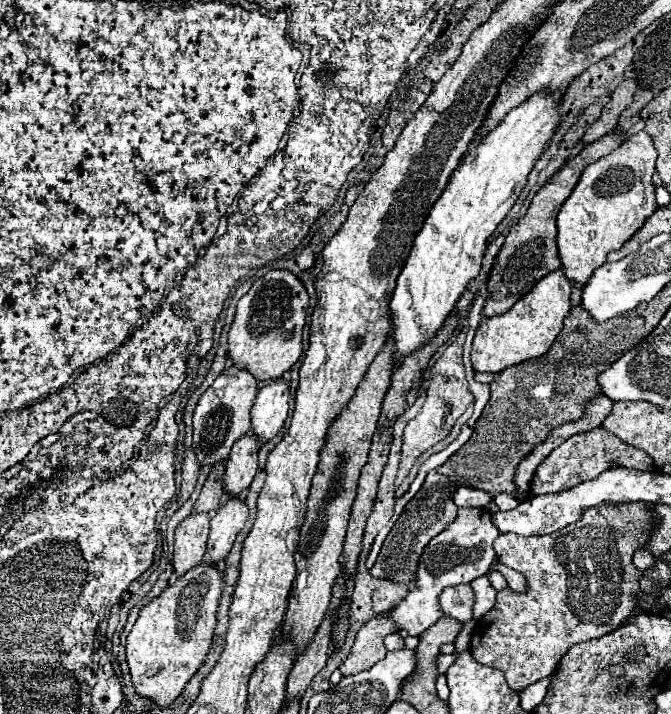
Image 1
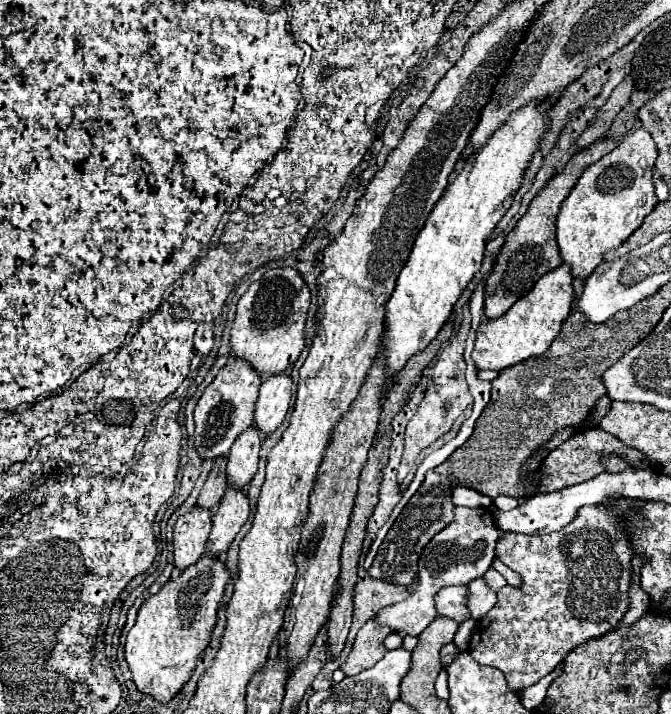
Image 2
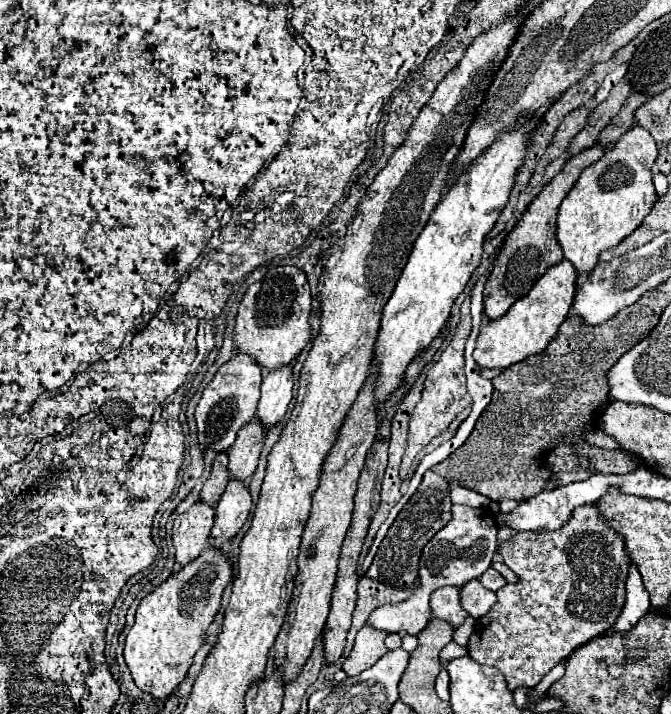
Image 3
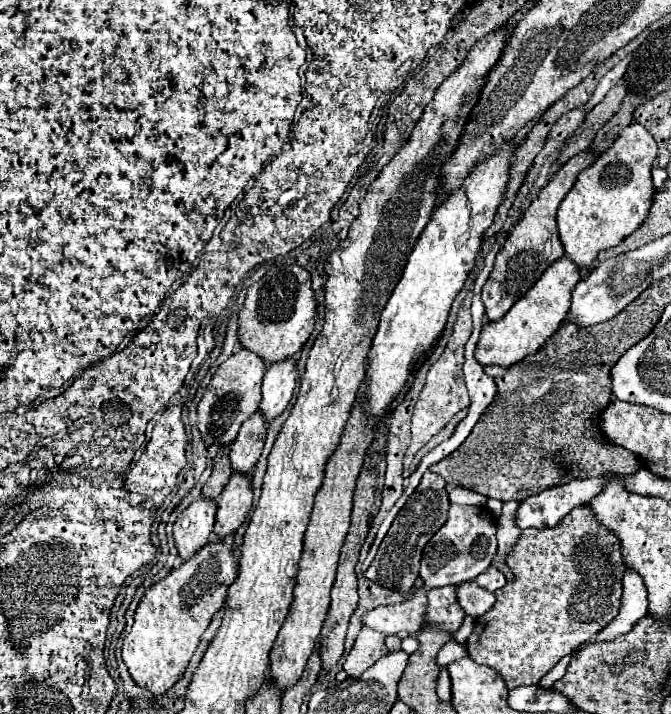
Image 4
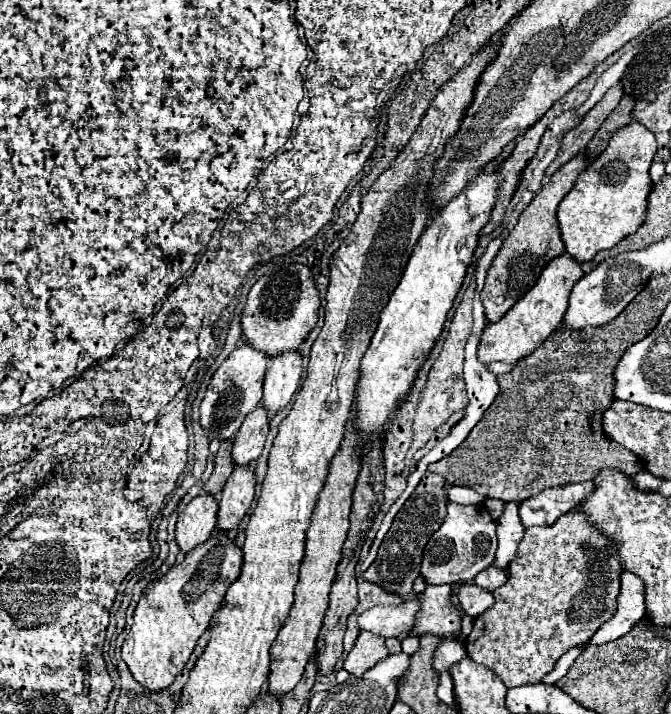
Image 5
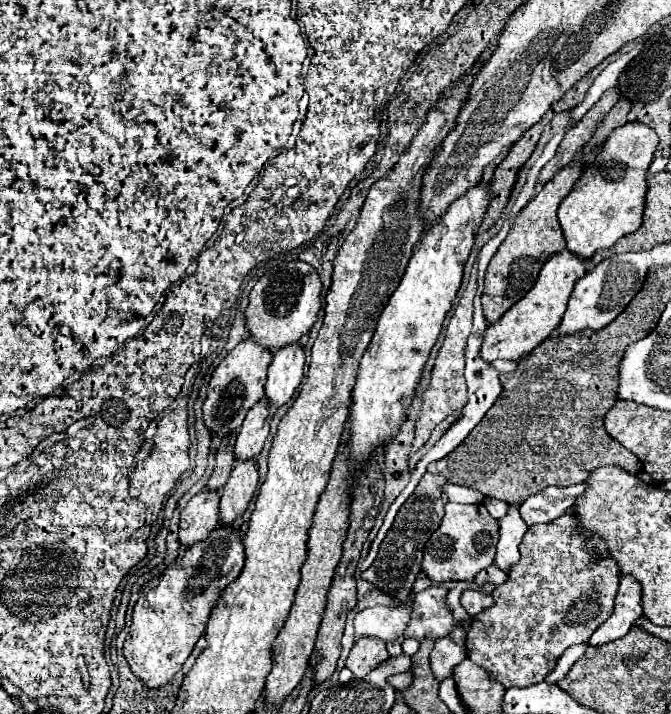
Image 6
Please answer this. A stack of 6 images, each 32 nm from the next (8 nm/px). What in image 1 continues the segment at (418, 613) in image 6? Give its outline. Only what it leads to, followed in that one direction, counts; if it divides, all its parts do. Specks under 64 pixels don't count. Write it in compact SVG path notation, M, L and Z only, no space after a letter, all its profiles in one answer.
M468 584L444 588L440 594L440 608L444 616L458 622L468 622L472 618L472 588Z

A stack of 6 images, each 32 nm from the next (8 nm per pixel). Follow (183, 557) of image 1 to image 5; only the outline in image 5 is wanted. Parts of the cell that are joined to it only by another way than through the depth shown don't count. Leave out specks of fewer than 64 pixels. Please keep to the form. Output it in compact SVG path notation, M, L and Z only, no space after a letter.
M204 492L188 502L180 512L176 524L176 542L182 552L190 552L194 546L208 540L216 528L216 496Z

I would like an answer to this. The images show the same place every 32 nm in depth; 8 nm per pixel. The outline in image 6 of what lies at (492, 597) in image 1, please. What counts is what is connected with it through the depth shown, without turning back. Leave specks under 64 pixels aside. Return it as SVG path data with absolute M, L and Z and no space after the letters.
M464 590L462 592L462 598L460 598L464 610L474 616L486 608L492 606L492 596L490 594L484 594L484 592L478 592L478 590Z

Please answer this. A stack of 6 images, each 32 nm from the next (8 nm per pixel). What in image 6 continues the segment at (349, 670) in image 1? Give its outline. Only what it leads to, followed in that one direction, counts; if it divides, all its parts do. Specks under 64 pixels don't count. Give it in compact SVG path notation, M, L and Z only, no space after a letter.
M362 638L354 644L354 648L346 660L346 666L354 672L356 678L364 678L368 672L372 672L372 668L378 668L388 658L390 658L390 654L388 654L384 642L372 640L372 638Z

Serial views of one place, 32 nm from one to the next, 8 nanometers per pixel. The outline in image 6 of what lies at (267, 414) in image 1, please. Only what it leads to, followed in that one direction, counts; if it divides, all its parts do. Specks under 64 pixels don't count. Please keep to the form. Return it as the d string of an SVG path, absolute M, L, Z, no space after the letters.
M288 344L288 348L274 352L266 382L266 400L270 406L284 406L292 398L304 376L304 360L302 344Z

